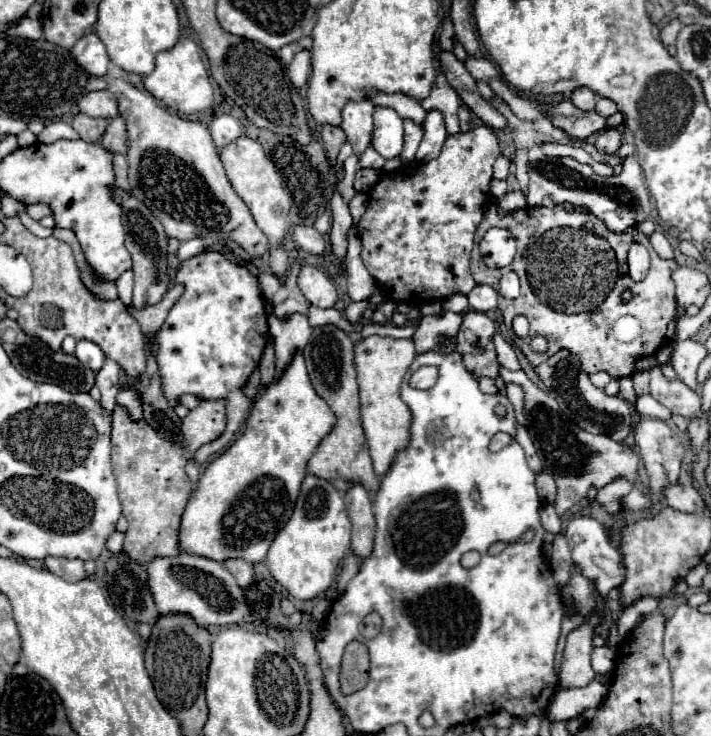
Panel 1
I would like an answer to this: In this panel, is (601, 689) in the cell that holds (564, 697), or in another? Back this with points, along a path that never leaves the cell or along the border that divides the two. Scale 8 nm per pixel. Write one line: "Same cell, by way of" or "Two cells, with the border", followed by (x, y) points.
Same cell, by way of (584, 700)

